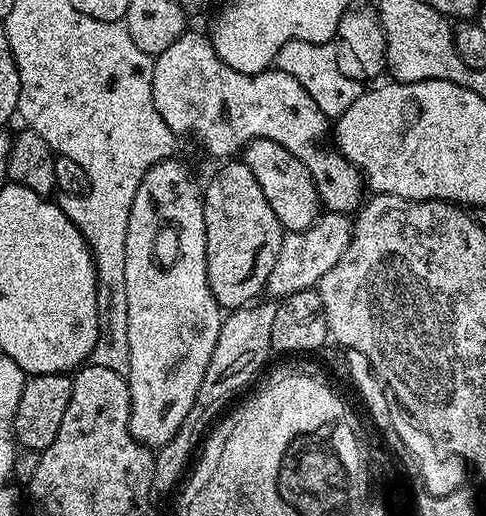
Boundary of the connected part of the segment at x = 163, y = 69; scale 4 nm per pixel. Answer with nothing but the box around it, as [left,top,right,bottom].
[152,30,366,213]

